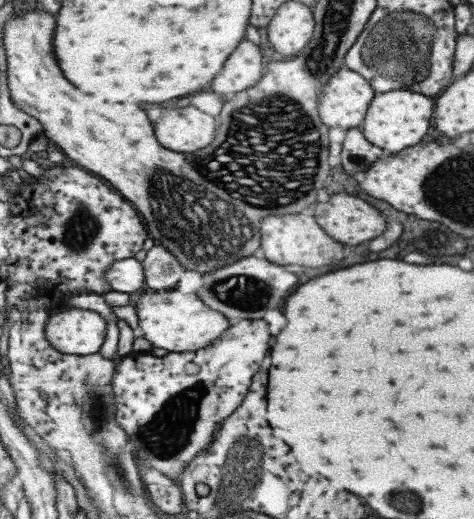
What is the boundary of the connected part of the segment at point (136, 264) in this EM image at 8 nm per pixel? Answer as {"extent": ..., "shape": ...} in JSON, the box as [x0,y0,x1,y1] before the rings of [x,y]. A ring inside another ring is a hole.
{"extent":[104,257,146,293],"shape":[[[134,257],[116,261],[104,276],[112,284],[112,288],[122,293],[142,292],[146,285],[144,264]]]}

